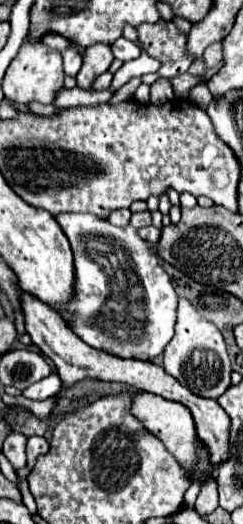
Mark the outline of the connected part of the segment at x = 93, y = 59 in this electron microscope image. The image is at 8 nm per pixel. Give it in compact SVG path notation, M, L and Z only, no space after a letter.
M93 45L93 47L87 47L87 53L83 57L83 67L81 71L77 73L77 87L81 89L91 89L93 81L105 73L111 63L113 63L113 53L111 53L111 47L107 45Z

